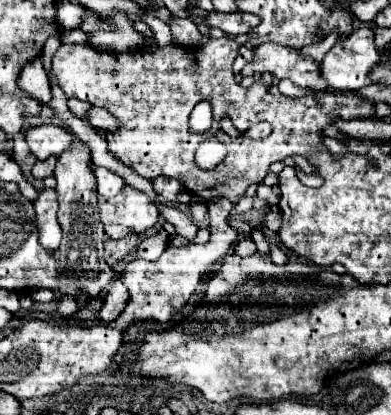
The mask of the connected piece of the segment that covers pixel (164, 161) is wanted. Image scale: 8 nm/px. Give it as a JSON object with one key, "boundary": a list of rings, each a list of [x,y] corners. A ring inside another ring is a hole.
{"boundary":[[[222,37],[222,39],[210,39],[206,45],[196,47],[196,49],[182,49],[176,43],[168,45],[168,47],[160,47],[156,53],[140,53],[140,51],[130,51],[130,53],[102,53],[92,49],[88,43],[80,43],[80,45],[60,45],[58,53],[52,59],[52,67],[48,73],[50,81],[56,81],[60,85],[60,89],[68,95],[68,97],[76,97],[80,101],[88,101],[96,107],[104,107],[110,113],[114,113],[114,117],[120,121],[120,131],[116,135],[108,135],[108,145],[110,145],[110,153],[116,155],[122,163],[130,165],[138,175],[142,175],[144,179],[152,181],[154,177],[166,175],[166,177],[174,177],[178,179],[182,185],[186,185],[186,189],[190,193],[194,193],[196,197],[204,199],[204,201],[212,201],[216,197],[226,197],[232,203],[236,203],[236,199],[252,185],[252,183],[260,183],[266,173],[270,163],[274,161],[282,161],[290,155],[308,155],[310,147],[318,147],[322,145],[322,129],[330,125],[332,119],[340,117],[340,119],[354,119],[354,117],[374,117],[374,103],[354,97],[354,95],[340,95],[340,93],[318,93],[318,95],[308,95],[308,97],[298,97],[298,99],[288,99],[284,97],[278,87],[274,85],[264,85],[262,81],[254,83],[250,89],[240,87],[234,81],[234,73],[232,73],[232,63],[236,59],[236,51],[238,51],[238,43],[232,41],[230,37]],[[246,97],[252,97],[254,105],[264,101],[270,105],[270,117],[252,117],[252,125],[260,123],[260,121],[268,121],[272,125],[272,133],[270,137],[262,139],[262,141],[250,141],[250,147],[242,147],[242,149],[234,149],[234,153],[228,153],[226,159],[216,165],[214,169],[200,169],[194,163],[194,151],[198,149],[198,145],[204,141],[204,135],[192,135],[188,131],[188,115],[194,109],[194,105],[198,101],[210,101],[214,105],[224,105],[224,103],[246,103]]]}

